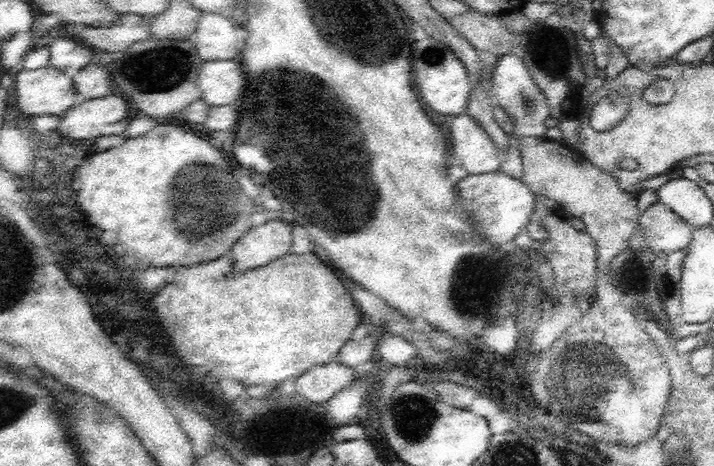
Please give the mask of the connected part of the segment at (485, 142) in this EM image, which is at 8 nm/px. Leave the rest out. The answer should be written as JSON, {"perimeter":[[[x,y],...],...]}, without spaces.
{"perimeter":[[[462,112],[452,122],[448,166],[462,166],[466,172],[484,174],[502,170],[502,152],[490,134],[468,112]]]}

